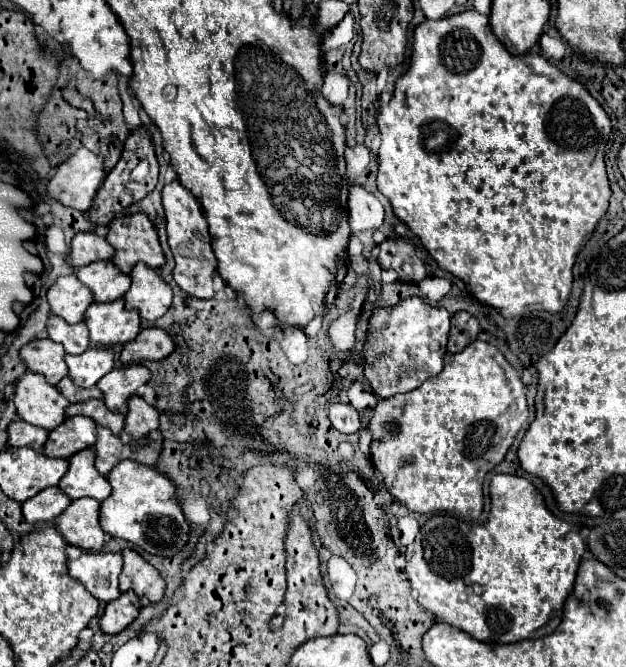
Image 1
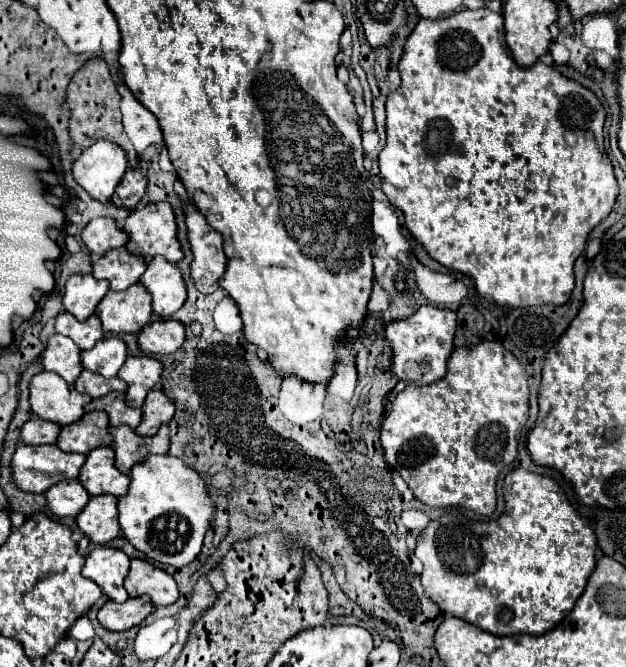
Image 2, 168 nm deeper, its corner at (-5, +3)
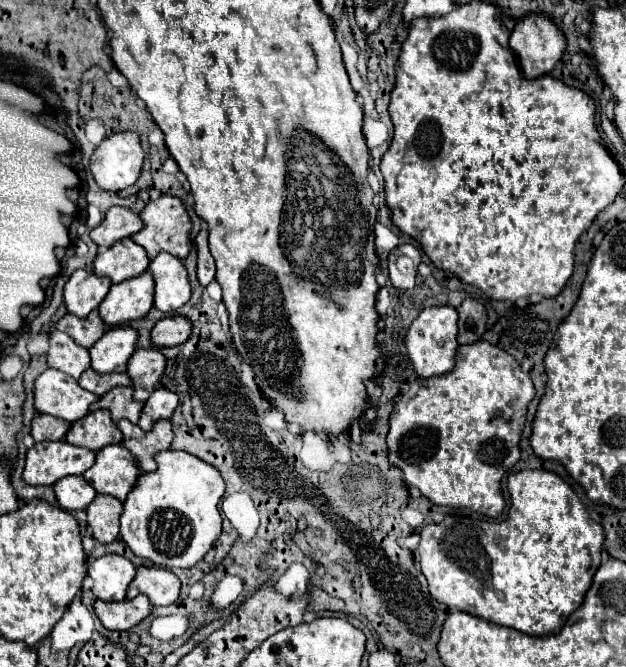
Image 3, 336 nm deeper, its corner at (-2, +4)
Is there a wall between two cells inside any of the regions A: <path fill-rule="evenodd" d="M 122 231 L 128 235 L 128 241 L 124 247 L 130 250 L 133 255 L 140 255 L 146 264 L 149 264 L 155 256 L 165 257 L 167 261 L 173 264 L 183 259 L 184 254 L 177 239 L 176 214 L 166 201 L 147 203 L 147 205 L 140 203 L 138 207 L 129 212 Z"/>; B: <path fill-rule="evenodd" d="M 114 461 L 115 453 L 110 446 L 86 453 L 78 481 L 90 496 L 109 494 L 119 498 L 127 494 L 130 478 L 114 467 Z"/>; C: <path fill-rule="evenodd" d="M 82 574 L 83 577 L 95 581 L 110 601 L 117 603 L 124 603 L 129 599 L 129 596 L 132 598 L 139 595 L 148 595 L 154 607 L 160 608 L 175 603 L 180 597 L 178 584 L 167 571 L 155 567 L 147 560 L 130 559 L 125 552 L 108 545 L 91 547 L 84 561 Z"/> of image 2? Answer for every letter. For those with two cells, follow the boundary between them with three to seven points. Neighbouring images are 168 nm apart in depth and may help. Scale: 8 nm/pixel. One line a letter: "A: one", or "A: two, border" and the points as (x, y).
A: one
B: one
C: two, border (130, 559), (123, 580), (124, 588), (129, 595)

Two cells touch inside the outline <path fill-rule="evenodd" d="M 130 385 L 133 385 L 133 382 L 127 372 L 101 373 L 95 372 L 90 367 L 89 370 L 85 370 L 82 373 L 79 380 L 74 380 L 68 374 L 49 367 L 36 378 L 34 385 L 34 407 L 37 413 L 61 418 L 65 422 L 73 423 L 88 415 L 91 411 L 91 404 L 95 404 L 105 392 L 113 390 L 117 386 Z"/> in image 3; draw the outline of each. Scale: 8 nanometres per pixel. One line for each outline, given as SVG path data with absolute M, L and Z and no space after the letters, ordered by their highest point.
M47 368L36 378L34 385L34 407L37 413L61 418L65 422L76 422L88 415L91 404L100 396L82 388L68 374Z
M90 367L89 370L85 370L80 376L80 379L77 382L89 392L97 394L102 397L105 392L113 390L117 386L130 386L133 385L132 379L127 374L123 373L101 373L95 372Z

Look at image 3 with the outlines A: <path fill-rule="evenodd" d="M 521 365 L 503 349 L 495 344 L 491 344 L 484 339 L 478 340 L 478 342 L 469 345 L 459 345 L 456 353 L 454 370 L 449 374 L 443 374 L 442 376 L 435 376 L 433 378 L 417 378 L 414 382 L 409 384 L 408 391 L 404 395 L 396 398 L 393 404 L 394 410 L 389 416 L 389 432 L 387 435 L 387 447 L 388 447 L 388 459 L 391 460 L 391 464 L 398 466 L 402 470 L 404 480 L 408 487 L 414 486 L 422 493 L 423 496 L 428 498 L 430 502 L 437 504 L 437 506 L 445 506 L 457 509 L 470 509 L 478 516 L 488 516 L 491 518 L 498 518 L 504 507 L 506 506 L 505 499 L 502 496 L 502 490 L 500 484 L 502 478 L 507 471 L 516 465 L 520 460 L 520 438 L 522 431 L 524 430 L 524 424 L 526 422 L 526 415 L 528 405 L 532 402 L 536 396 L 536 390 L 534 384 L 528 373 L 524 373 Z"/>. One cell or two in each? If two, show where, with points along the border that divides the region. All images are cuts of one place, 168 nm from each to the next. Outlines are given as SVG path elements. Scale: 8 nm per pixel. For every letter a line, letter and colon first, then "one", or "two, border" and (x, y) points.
A: one

